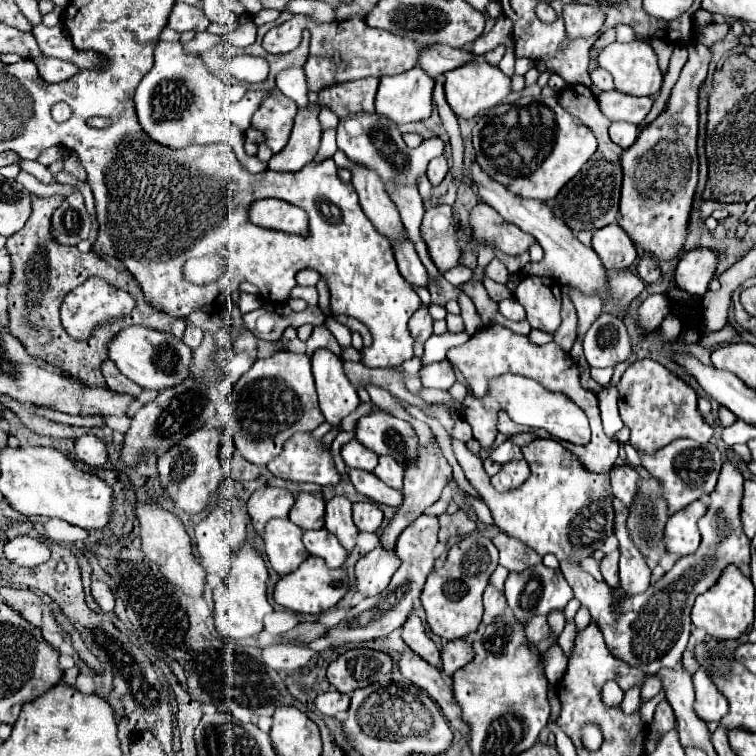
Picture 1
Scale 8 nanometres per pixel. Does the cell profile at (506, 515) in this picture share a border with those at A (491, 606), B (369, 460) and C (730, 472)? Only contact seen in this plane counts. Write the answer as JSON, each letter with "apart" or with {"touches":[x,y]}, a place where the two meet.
{"A":"apart","B":"apart","C":{"touches":[569,560]}}

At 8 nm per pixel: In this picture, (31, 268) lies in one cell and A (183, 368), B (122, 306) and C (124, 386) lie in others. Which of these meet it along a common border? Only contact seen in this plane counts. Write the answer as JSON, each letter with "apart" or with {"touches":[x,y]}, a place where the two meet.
{"A":{"touches":[148,327]},"B":{"touches":[81,284]},"C":{"touches":[102,373]}}

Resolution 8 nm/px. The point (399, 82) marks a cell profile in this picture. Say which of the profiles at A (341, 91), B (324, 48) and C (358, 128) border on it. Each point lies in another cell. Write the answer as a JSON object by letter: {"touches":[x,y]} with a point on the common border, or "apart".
{"A":{"touches":[375,95]},"B":{"touches":[397,73]},"C":{"touches":[386,117]}}

